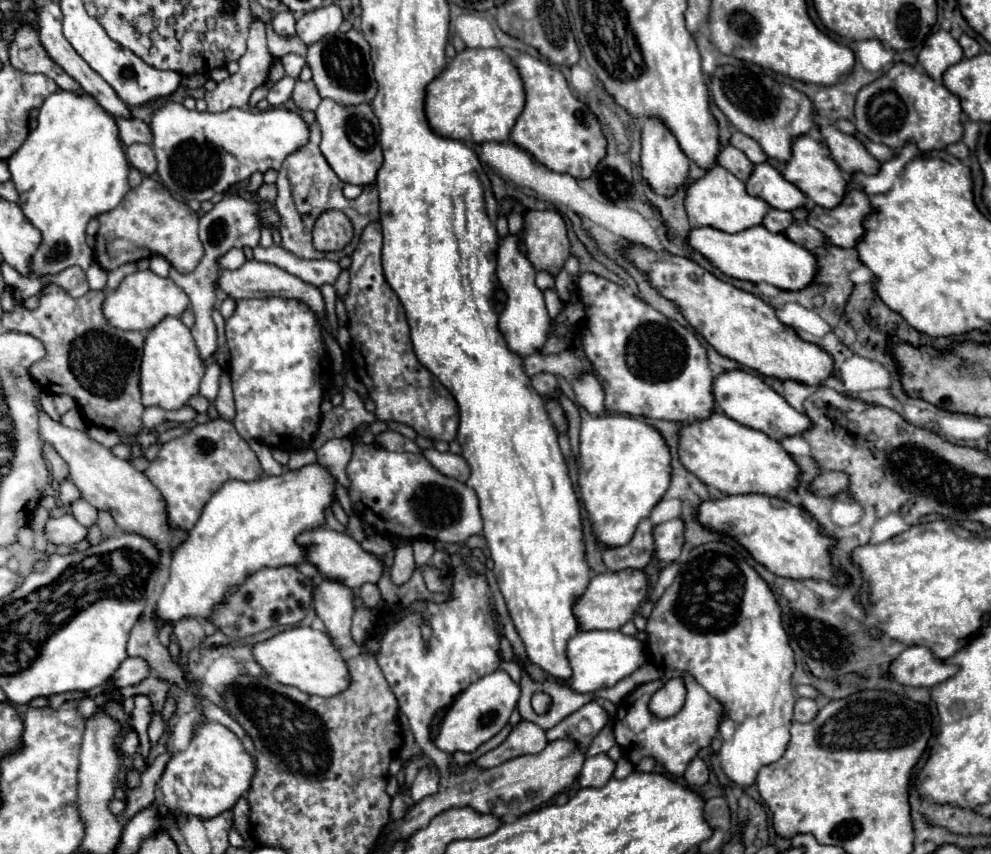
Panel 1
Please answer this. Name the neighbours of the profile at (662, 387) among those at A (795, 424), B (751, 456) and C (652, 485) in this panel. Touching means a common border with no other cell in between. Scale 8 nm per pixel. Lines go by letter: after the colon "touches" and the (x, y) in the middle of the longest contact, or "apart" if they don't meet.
A: touches (711, 390)
B: touches (699, 419)
C: touches (625, 414)

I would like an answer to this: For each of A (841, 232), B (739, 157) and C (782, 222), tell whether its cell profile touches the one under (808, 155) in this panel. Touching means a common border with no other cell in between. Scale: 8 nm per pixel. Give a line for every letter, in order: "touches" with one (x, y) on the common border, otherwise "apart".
A: touches (836, 205)
B: apart
C: apart

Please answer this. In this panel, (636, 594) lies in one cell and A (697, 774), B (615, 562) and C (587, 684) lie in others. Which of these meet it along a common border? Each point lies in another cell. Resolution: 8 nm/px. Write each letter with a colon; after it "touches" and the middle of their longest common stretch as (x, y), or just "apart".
A: apart
B: touches (624, 569)
C: touches (599, 629)

